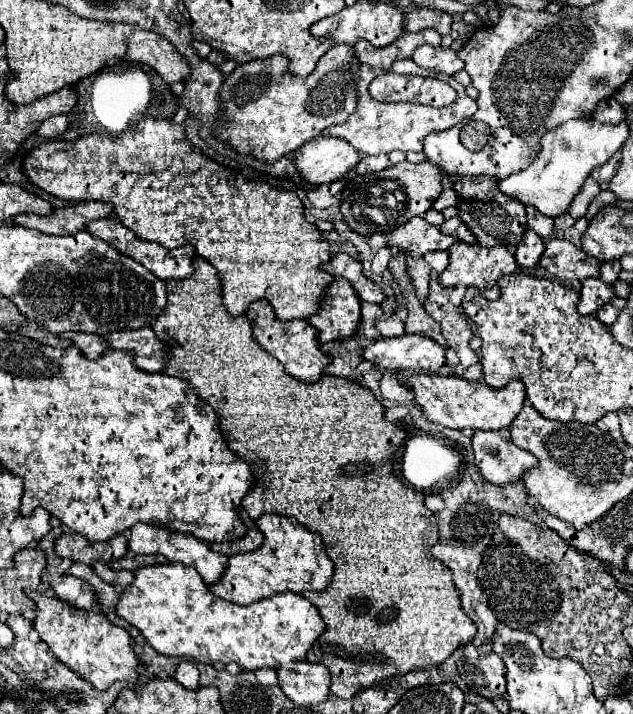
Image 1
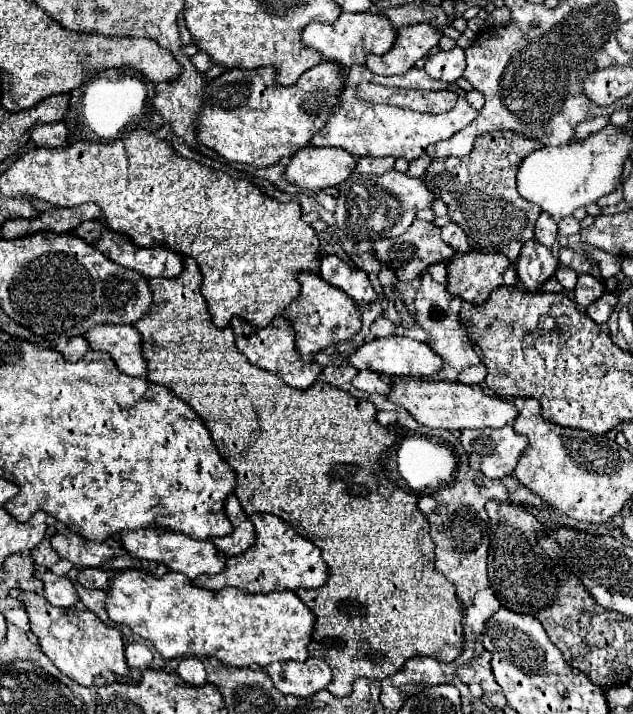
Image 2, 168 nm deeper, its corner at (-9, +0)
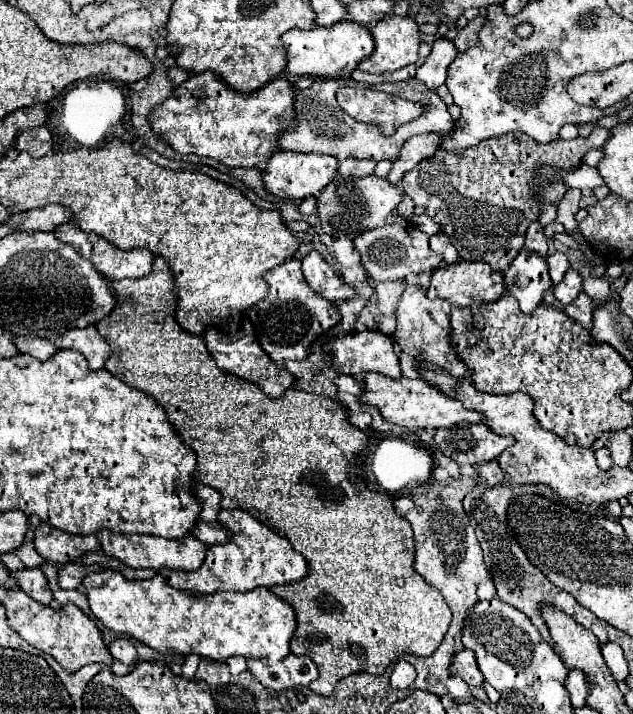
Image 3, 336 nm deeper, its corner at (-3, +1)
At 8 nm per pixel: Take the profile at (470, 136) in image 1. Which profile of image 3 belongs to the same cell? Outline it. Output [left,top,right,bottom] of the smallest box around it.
[402,128,608,272]

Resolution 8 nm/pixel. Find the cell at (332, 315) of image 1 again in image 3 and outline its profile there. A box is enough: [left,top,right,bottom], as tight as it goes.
[246,260,340,362]

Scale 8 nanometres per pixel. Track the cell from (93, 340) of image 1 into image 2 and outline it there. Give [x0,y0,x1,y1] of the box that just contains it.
[56,335,90,361]

